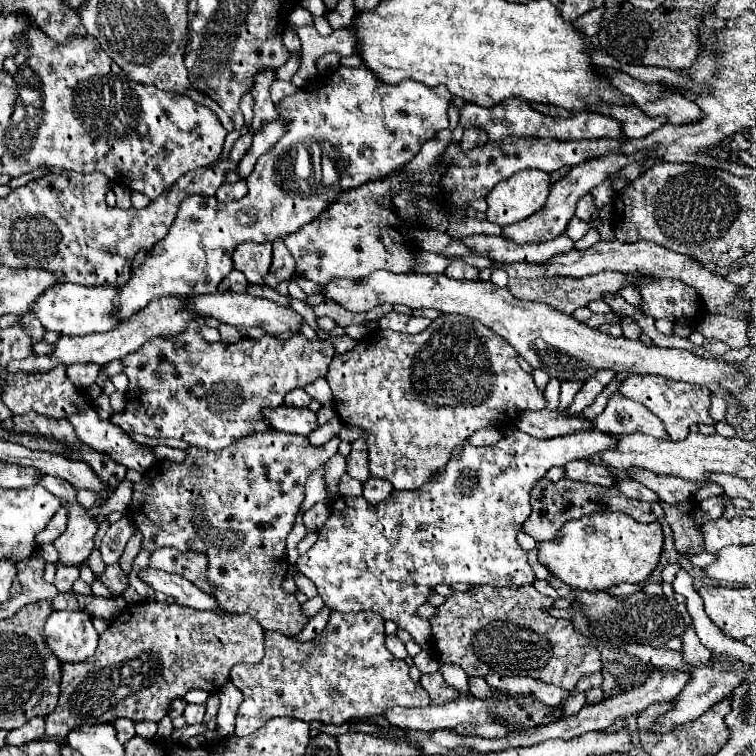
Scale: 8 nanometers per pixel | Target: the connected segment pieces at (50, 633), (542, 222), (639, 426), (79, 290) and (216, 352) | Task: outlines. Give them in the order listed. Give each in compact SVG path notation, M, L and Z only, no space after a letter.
M52 611L44 625L44 637L62 663L84 661L98 645L92 617L84 611Z
M610 153L610 155L596 157L592 161L586 161L586 163L580 163L576 167L572 167L566 177L562 177L560 181L556 181L550 187L550 195L546 199L546 205L538 213L534 213L532 217L528 217L524 221L518 221L516 225L504 227L502 229L502 237L514 241L516 245L544 243L544 241L560 237L566 231L568 221L572 219L572 215L576 211L576 203L578 203L580 197L584 197L584 193L590 193L596 185L600 185L602 181L610 179L610 175L614 175L616 171L620 171L624 165L628 165L632 161L640 161L640 159L644 159L644 153L634 153L634 155L616 155L616 153Z
M618 391L612 393L606 409L596 417L596 425L604 433L646 433L646 435L652 435L652 437L668 439L668 435L664 433L664 425L660 425L660 419L654 413L650 413L644 405L640 405L632 399L622 397Z
M56 283L34 301L30 313L34 313L36 319L42 323L42 327L48 331L56 331L60 335L72 335L72 337L88 335L94 331L114 329L120 323L120 319L114 317L116 297L118 297L118 289L96 289L74 283Z
M190 321L182 333L152 337L136 353L122 359L124 373L130 379L126 393L128 403L124 411L114 413L110 421L122 427L126 433L140 433L156 439L176 437L194 447L218 451L246 435L270 431L272 427L264 419L262 409L284 405L286 393L324 377L336 353L332 347L334 345L328 339L306 339L302 333L296 333L288 341L280 341L274 335L264 335L262 339L240 339L238 343L208 343L200 333L200 323Z

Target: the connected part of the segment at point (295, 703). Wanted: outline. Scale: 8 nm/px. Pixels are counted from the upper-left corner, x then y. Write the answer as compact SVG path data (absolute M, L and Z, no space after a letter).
M332 611L330 615L330 623L326 625L326 629L322 633L318 633L312 641L306 641L306 643L300 643L292 637L286 637L278 631L266 631L266 655L260 663L256 665L236 665L230 673L230 683L242 691L242 703L238 707L238 713L236 713L236 735L250 735L254 733L256 729L260 729L260 725L264 725L268 719L272 717L280 717L280 715L290 715L290 717L296 717L300 721L320 721L320 723L332 723L332 725L342 725L342 723L348 723L352 721L354 717L358 719L370 719L370 717L376 717L376 715L384 715L388 709L400 705L400 707L426 707L430 705L430 697L426 693L426 689L420 685L420 683L414 683L408 675L408 665L404 659L398 659L394 657L386 645L384 645L384 639L386 639L386 633L384 633L384 619L372 611L358 611L358 613L342 613L342 611Z

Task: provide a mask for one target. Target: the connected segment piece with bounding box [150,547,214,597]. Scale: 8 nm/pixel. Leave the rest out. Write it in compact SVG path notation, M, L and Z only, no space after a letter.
M162 547L156 553L152 553L150 557L150 565L168 573L176 573L184 579L188 579L190 583L194 583L198 589L202 589L204 593L210 593L214 597L214 587L208 581L208 557L204 557L204 553L182 553L174 547Z

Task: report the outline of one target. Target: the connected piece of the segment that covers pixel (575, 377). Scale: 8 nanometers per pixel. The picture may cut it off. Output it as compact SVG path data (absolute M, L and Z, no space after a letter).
M376 271L364 279L336 279L322 287L322 295L328 301L342 305L348 311L362 313L370 311L380 303L400 303L410 309L436 309L442 313L458 313L478 319L482 325L490 327L494 333L504 337L532 367L544 369L550 377L558 381L588 381L598 369L632 371L636 375L656 373L674 381L686 381L696 385L720 383L726 377L734 377L738 365L728 365L716 359L702 359L690 351L680 349L660 349L646 347L642 341L630 341L626 337L614 339L600 333L572 315L566 315L548 305L520 301L510 295L508 289L496 287L494 283L482 281L456 281L440 275L420 275L420 273L388 273Z

